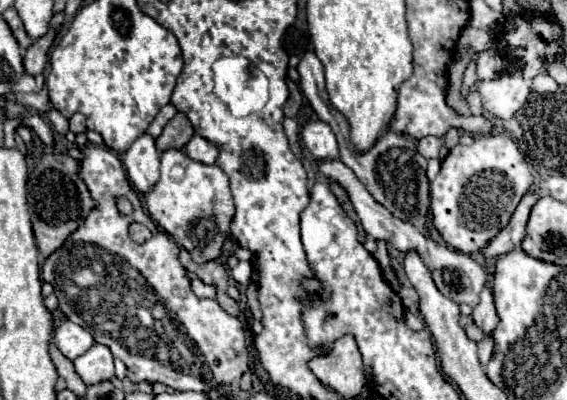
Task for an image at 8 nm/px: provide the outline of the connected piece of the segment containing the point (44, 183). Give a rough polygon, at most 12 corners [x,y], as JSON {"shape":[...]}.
{"shape":[[54,152],[28,178],[38,250],[56,252],[98,202],[80,160]]}

